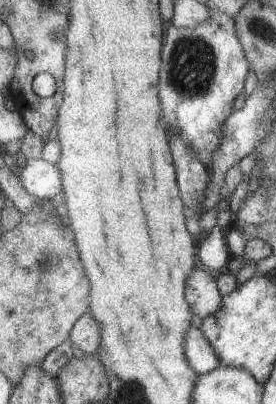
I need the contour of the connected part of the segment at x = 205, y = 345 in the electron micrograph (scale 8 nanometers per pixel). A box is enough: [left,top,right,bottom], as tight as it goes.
[182,326,221,374]

